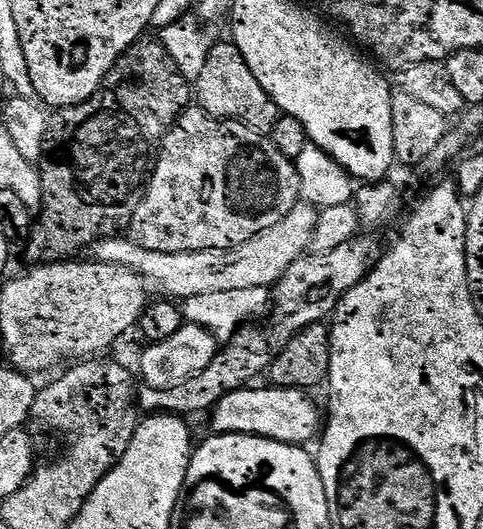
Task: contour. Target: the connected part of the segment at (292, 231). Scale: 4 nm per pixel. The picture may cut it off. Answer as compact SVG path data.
M299 202L295 208L281 217L279 224L271 223L264 231L256 233L248 242L228 250L202 250L164 254L148 250L137 239L111 238L99 240L97 259L103 264L115 264L131 268L149 281L159 280L174 296L187 298L194 295L223 293L226 290L245 290L264 287L273 289L282 275L298 259L307 255L306 248L318 231L319 209L310 202Z

